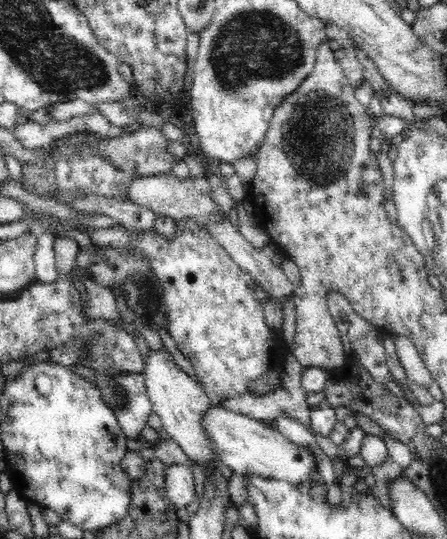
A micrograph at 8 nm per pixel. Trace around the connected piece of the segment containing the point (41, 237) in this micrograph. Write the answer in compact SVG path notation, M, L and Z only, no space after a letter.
M33 224L31 230L36 233L36 248L34 251L34 264L36 269L36 281L49 282L59 279L56 270L54 241L56 237L47 232L40 225Z

